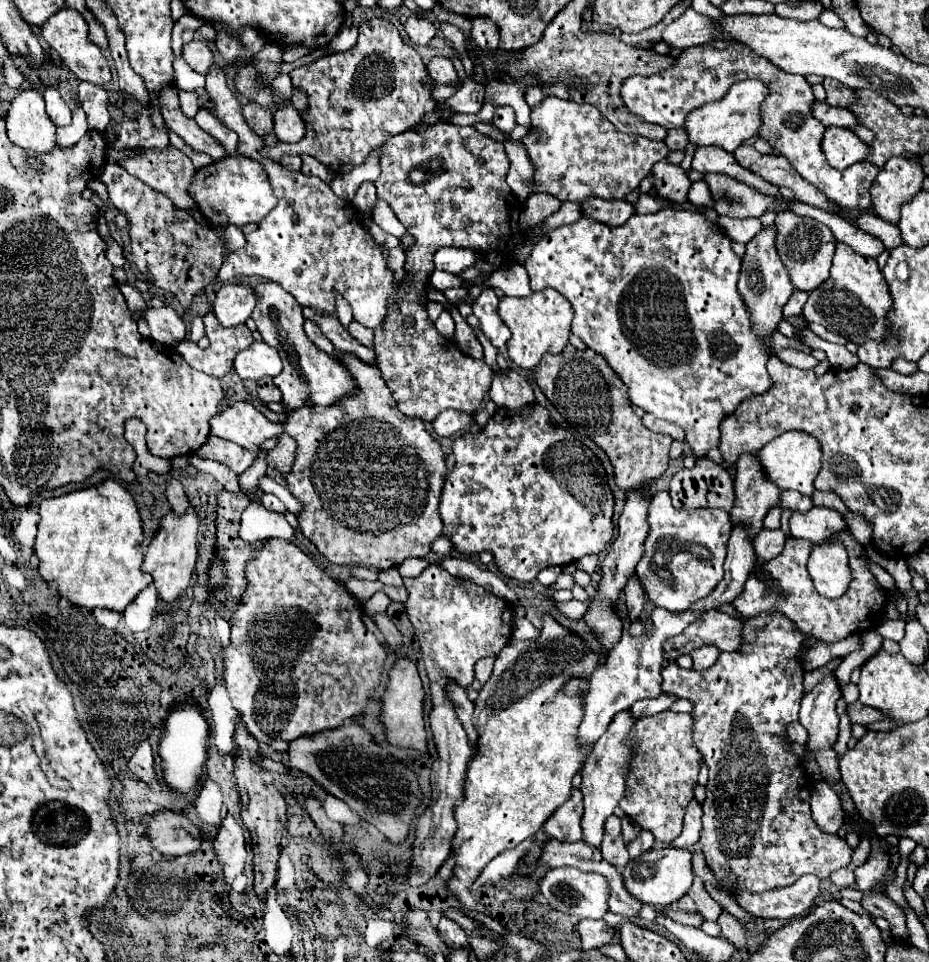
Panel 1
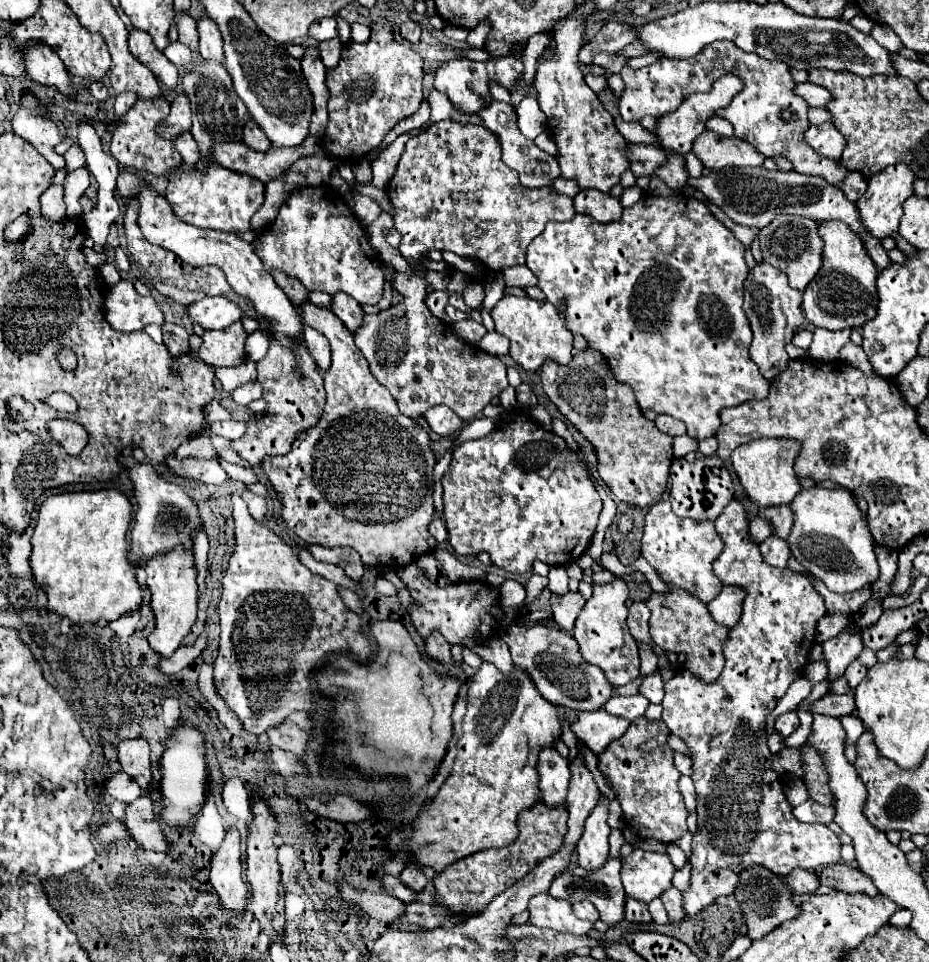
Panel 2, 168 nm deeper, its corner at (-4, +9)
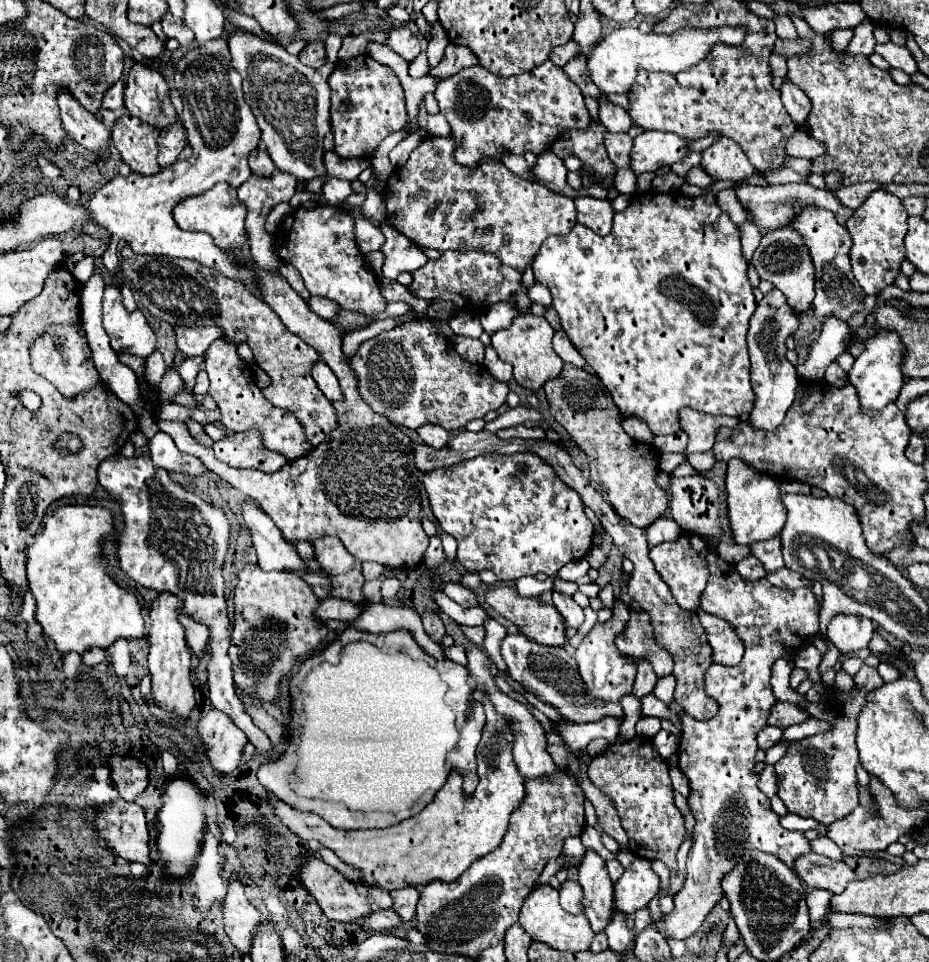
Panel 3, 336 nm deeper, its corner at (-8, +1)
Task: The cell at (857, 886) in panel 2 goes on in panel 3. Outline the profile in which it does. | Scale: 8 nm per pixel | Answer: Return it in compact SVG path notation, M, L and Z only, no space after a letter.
M812 852L796 858L794 872L810 888L832 890L834 894L844 892L848 882L856 880L854 870L848 868L844 862L836 862L836 860L830 860L830 858L824 858L824 856L816 856Z

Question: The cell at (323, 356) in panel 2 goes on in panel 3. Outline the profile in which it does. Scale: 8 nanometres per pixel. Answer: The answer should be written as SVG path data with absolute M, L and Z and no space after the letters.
M320 360L320 362L312 368L312 378L316 380L318 388L322 390L322 394L324 394L330 402L342 402L342 400L344 400L338 380L334 378L332 370L324 364L324 360Z

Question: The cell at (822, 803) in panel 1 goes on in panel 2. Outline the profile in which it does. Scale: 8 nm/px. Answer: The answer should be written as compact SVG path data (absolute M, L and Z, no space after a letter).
M806 800L804 804L794 808L796 818L800 818L800 822L816 822L816 824L830 824L834 820L836 810L828 804L820 804L820 802L812 802Z

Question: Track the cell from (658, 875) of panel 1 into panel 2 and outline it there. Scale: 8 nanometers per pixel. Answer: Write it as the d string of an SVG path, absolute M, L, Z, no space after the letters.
M634 850L630 856L622 858L620 870L626 894L640 902L650 902L672 888L674 872L676 866L668 854L642 850Z

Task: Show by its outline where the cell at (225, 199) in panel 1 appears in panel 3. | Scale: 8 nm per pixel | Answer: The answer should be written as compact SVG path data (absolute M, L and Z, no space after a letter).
M216 184L212 190L206 190L196 196L188 196L180 200L172 210L172 216L180 230L206 232L214 238L214 244L220 246L222 250L246 244L248 236L244 234L244 214L246 210L244 204L240 204L240 200L236 198L236 188L228 184Z

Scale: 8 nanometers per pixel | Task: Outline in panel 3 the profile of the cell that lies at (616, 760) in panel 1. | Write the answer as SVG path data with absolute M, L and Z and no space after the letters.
M586 850L578 870L580 870L578 882L584 890L584 900L582 900L584 916L588 918L594 934L600 934L604 932L614 914L612 880L604 870L604 860L594 850Z

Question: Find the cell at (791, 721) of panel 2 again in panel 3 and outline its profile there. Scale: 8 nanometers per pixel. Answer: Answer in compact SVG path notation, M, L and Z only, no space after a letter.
M766 726L764 730L760 730L758 736L756 736L756 742L758 742L760 750L766 750L766 748L778 744L780 738L782 738L782 732L784 730L782 728L776 728L776 726Z

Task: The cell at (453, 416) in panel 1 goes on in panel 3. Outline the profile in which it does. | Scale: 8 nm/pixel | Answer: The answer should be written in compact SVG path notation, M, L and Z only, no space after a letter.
M420 426L416 432L422 438L422 442L432 448L444 448L448 442L448 432L440 430L440 426Z

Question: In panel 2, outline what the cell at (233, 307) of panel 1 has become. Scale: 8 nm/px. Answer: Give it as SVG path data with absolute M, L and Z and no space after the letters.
M208 296L208 298L188 306L188 314L190 314L192 322L198 322L208 330L226 328L232 322L242 320L242 316L244 316L242 308L224 296Z

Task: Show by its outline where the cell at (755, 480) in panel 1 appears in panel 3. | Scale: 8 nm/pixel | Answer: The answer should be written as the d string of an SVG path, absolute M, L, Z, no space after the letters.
M710 552L708 554L708 572L710 572L710 576L708 576L708 586L704 588L704 592L702 592L702 596L700 596L700 608L704 610L704 612L708 612L708 614L714 614L714 604L718 604L716 606L716 614L718 614L718 618L722 618L722 620L726 620L734 630L736 630L736 634L740 636L740 640L744 642L744 648L746 648L746 652L744 652L744 658L742 658L742 662L740 664L736 664L736 666L720 666L720 714L716 714L714 718L710 718L710 720L706 720L706 722L698 722L698 720L692 720L692 718L688 718L688 722L686 722L686 716L682 716L682 742L680 742L680 748L678 748L678 766L680 766L680 770L688 776L688 780L690 780L690 796L688 796L688 802L690 802L690 808L692 808L692 814L694 814L694 818L696 818L696 824L694 824L694 836L692 836L692 848L690 848L690 852L688 852L688 860L686 860L686 882L684 882L684 886L682 886L682 890L674 896L674 910L670 912L670 914L664 914L658 922L654 922L654 926L656 926L656 930L660 932L660 934L664 934L666 938L676 938L676 940L686 940L686 938L690 938L698 928L700 928L700 924L704 922L704 918L706 918L706 914L720 902L720 898L722 898L722 888L720 888L720 882L722 882L722 878L724 878L724 874L728 872L728 870L732 870L732 866L736 864L736 854L740 854L740 850L744 850L744 846L748 846L748 848L756 848L756 850L764 850L764 852L772 852L772 854L776 854L788 868L792 868L792 862L796 860L796 854L808 854L810 850L808 850L808 840L804 838L804 834L800 834L800 832L788 832L788 830L784 830L782 826L778 826L778 816L776 814L772 814L772 810L770 810L770 800L756 788L756 780L758 780L758 776L756 774L752 774L752 768L754 768L754 754L758 752L758 746L756 746L756 734L766 726L766 718L768 718L768 710L774 706L774 702L776 702L776 698L774 698L774 694L772 694L772 688L770 688L770 668L772 668L772 664L776 662L776 658L778 656L786 656L786 654L794 654L798 648L802 648L804 646L804 642L806 642L806 636L812 636L812 634L816 634L818 632L818 624L820 624L820 620L818 620L818 604L816 604L816 598L814 598L814 594L812 594L812 590L810 588L800 588L800 590L780 590L780 588L776 588L776 586L772 586L766 578L762 578L762 580L756 580L756 582L748 582L748 580L744 580L744 578L740 578L740 574L736 572L736 568L734 568L734 564L728 564L728 562L724 562L724 560L720 560L718 558L718 554L716 552Z

